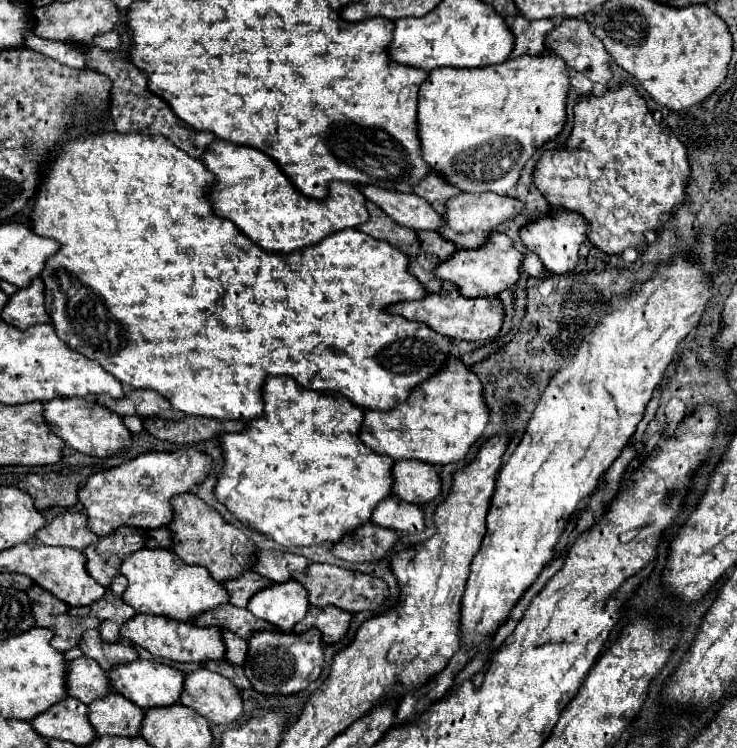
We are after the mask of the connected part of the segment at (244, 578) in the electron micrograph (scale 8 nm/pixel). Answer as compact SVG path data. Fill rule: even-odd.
M248 569L248 571L244 571L238 579L230 579L230 581L224 581L224 583L220 583L228 593L230 593L230 603L232 605L236 605L236 607L246 607L246 603L248 603L248 599L256 593L256 591L260 591L260 589L264 589L264 587L268 587L268 585L272 585L268 579L264 579L264 577L260 577L258 573L252 573L252 569Z

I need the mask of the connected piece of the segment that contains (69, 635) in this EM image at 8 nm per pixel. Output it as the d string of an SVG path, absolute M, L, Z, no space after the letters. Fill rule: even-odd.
M38 585L30 587L26 593L32 601L32 617L36 617L36 625L54 631L52 647L60 653L72 649L80 641L82 631L100 627L100 621L96 617L68 615L68 605Z

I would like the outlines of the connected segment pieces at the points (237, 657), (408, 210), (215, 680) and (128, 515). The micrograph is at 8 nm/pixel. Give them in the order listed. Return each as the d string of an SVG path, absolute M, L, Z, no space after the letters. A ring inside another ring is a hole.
M222 629L222 633L224 633L224 645L226 645L226 661L234 665L242 665L248 651L246 641L242 637L236 637L234 633L228 633L226 629Z
M360 185L360 191L368 201L376 203L384 213L388 213L388 217L408 229L438 231L442 225L442 217L414 193L396 193L388 189L376 189L374 185Z
M204 667L184 677L180 703L216 725L232 723L242 715L242 699L234 683Z
M198 449L148 451L118 467L90 475L86 483L78 489L78 501L86 509L90 531L100 537L122 525L156 529L172 521L170 499L174 495L194 491L198 485L202 485L208 471L210 457Z

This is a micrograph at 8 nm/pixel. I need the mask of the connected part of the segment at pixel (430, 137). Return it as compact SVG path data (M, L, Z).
M516 57L498 65L480 69L432 69L418 93L418 133L422 159L432 165L434 173L448 177L464 193L492 191L510 195L518 183L524 163L532 157L534 147L554 139L566 123L566 93L570 81L560 57Z

